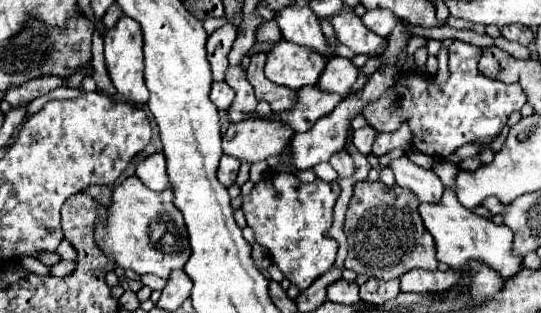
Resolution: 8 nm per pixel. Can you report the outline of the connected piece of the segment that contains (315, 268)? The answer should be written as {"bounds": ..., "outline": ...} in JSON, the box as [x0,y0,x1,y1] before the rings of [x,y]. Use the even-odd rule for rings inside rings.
{"bounds":[243,172,341,290],"outline":[[[277,172],[269,180],[255,184],[249,196],[243,198],[243,212],[247,226],[255,232],[255,240],[263,246],[273,264],[283,272],[283,276],[295,284],[299,290],[307,290],[313,280],[325,274],[337,256],[337,242],[327,236],[333,222],[333,206],[341,194],[337,182],[327,184],[315,180],[311,184],[301,182],[293,172]],[[291,226],[299,226],[299,238],[273,238],[279,232],[287,232]]]}

